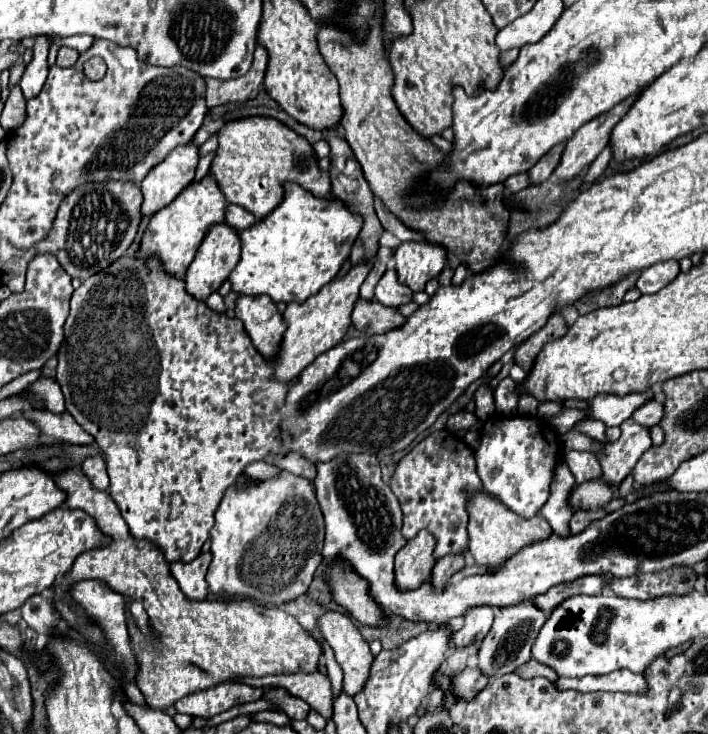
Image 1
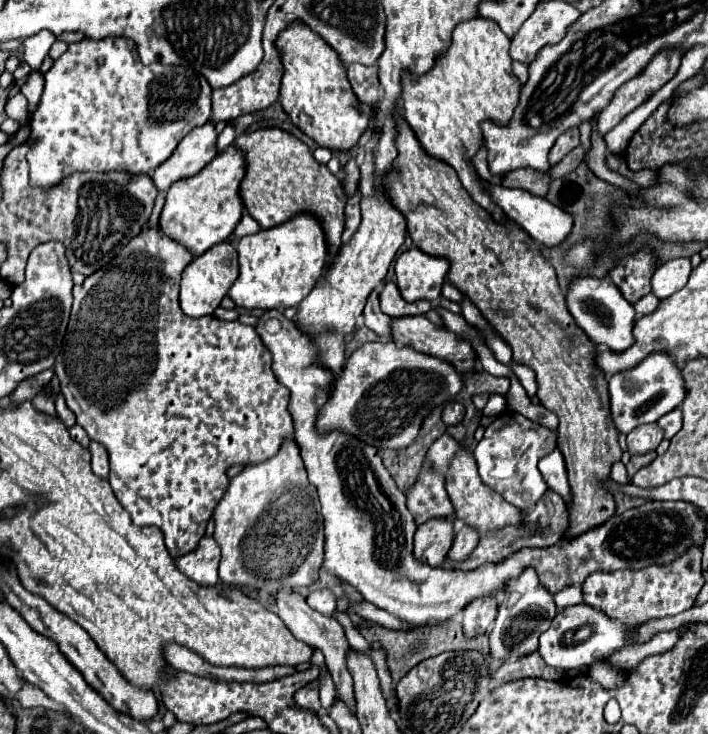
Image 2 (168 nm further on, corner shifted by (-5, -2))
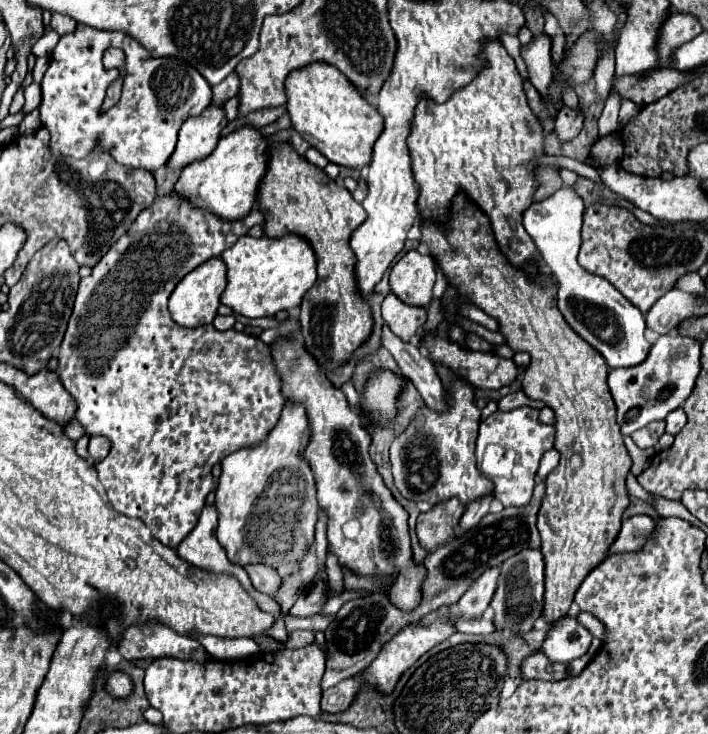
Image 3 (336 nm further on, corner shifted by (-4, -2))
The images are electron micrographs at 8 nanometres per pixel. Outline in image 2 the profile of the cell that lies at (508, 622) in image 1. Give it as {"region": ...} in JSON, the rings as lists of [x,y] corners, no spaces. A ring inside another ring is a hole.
{"region":[[[525,569],[517,579],[511,579],[507,583],[505,595],[501,597],[499,613],[489,633],[489,657],[497,661],[513,661],[531,655],[533,651],[537,651],[537,639],[541,631],[549,629],[555,613],[557,609],[551,593],[541,587],[533,569]]]}

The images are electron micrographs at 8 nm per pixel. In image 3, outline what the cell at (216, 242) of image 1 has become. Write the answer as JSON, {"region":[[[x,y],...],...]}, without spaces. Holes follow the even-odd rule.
{"region":[[[212,257],[210,261],[202,263],[200,267],[196,267],[194,271],[190,271],[172,291],[170,295],[170,315],[172,319],[180,325],[180,327],[200,327],[200,325],[208,325],[212,323],[212,319],[216,317],[216,311],[220,307],[220,295],[224,291],[226,285],[226,265],[220,257]]]}

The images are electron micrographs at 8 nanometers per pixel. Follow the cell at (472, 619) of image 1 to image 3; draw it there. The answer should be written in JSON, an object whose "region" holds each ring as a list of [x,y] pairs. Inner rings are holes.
{"region":[[[492,567],[492,569],[484,571],[484,575],[480,575],[480,579],[476,579],[476,583],[472,583],[472,587],[468,587],[468,591],[458,601],[458,611],[462,613],[462,617],[466,617],[466,619],[482,617],[482,613],[490,605],[492,595],[496,591],[498,575],[500,575],[500,569]]]}

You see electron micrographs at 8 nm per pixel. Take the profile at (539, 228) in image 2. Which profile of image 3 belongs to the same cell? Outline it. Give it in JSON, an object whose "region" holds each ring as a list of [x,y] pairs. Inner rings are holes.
{"region":[[[562,187],[552,197],[532,203],[524,211],[524,227],[538,245],[542,261],[558,279],[558,309],[566,323],[588,341],[612,369],[640,365],[650,353],[650,343],[644,337],[646,323],[640,309],[632,307],[632,303],[628,303],[616,287],[606,283],[606,279],[584,271],[576,261],[582,243],[582,213],[582,197],[572,187]]]}

